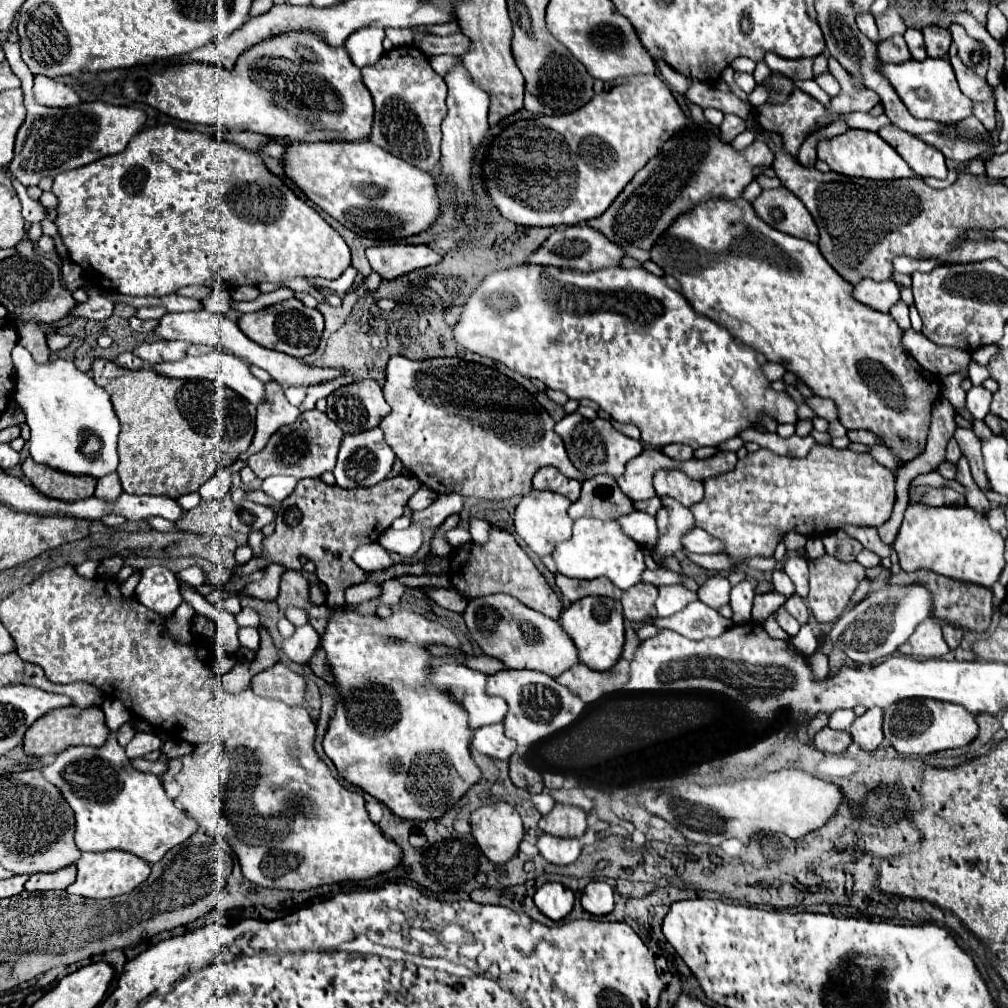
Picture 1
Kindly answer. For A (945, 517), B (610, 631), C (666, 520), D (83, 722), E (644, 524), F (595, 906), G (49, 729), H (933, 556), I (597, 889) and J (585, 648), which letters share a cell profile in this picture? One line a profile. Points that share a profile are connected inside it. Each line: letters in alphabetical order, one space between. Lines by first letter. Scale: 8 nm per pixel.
A H
B J
C
D G
E
F I

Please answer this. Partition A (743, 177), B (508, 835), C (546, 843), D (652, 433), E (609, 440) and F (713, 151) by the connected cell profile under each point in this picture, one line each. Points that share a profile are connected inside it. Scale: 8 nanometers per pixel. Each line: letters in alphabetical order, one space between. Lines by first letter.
A F
B
C
D
E

